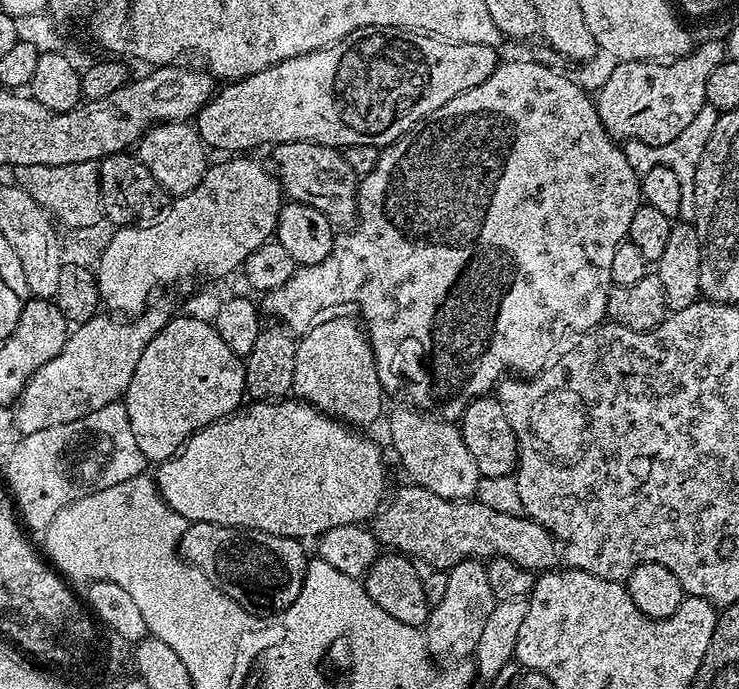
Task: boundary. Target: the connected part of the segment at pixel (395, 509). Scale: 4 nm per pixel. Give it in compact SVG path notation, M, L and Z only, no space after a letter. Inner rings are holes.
M411 482L405 483L405 488L400 488L396 493L391 493L390 499L381 507L380 511L372 517L370 530L376 536L376 541L385 549L412 560L422 559L434 570L449 570L455 564L473 558L491 558L501 556L526 571L539 574L555 569L556 556L558 560L558 541L555 536L548 533L541 524L528 519L521 514L506 514L502 510L494 510L490 506L481 504L479 500L447 500L438 498L438 494L430 494L422 486Z

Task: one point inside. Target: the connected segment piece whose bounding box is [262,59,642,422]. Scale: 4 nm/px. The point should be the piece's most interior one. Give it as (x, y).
(483, 238)

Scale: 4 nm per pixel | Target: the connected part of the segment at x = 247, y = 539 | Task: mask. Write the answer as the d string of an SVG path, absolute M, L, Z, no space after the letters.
M192 522L178 536L178 552L192 567L198 569L218 590L225 592L247 612L275 614L293 604L304 585L309 557L299 539L255 532L252 528L227 528L214 522Z

